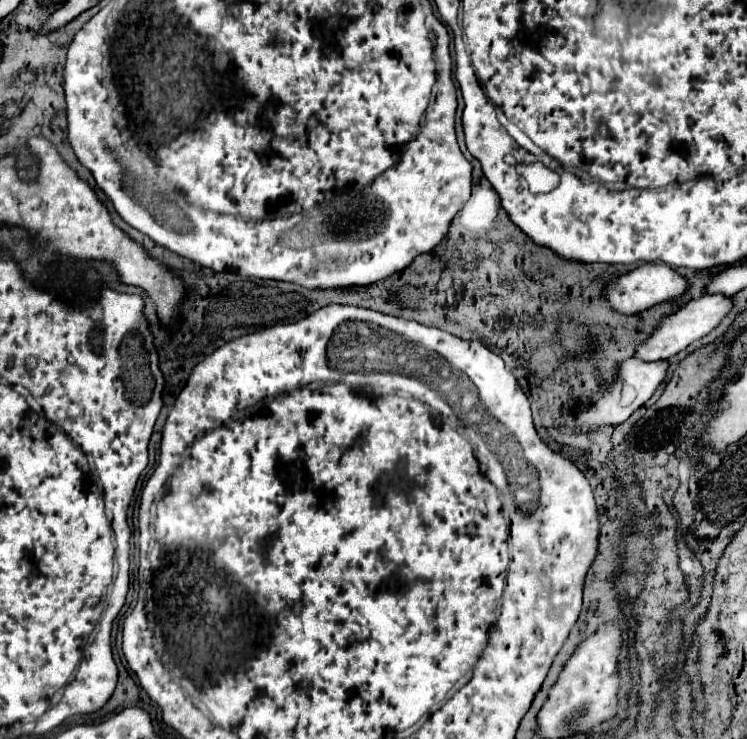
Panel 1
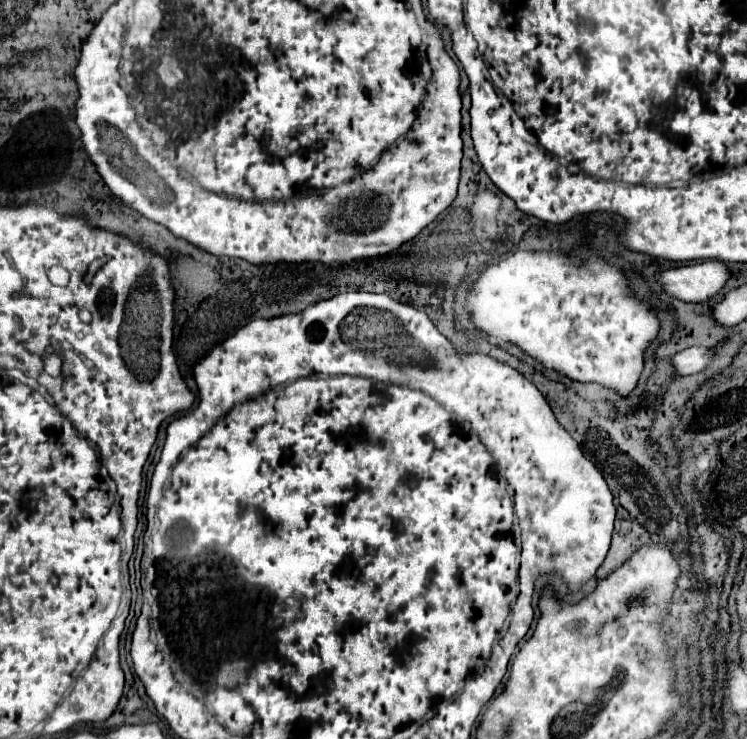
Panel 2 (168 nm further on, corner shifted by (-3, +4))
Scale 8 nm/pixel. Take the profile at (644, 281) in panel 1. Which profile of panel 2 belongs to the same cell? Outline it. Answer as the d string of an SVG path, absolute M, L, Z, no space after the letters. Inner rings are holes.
M708 260L692 266L672 268L660 274L664 290L686 302L704 302L718 294L730 280L730 270L724 262Z

